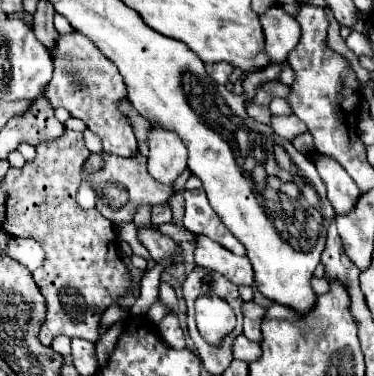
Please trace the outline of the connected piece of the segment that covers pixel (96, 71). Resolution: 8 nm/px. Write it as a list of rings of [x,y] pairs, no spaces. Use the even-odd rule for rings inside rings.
[[[77,30],[71,34],[59,34],[55,46],[51,48],[51,56],[65,58],[67,64],[55,64],[55,72],[45,90],[45,98],[51,104],[65,108],[71,116],[81,118],[93,132],[97,132],[101,136],[104,152],[131,156],[133,150],[137,150],[137,140],[131,120],[119,110],[121,100],[129,98],[117,66],[113,66],[113,62],[109,62],[109,58],[105,58],[105,54],[101,54],[101,50],[97,50],[97,46],[93,46],[93,42],[89,42],[89,38]],[[69,58],[75,58],[75,66],[69,66]]]

